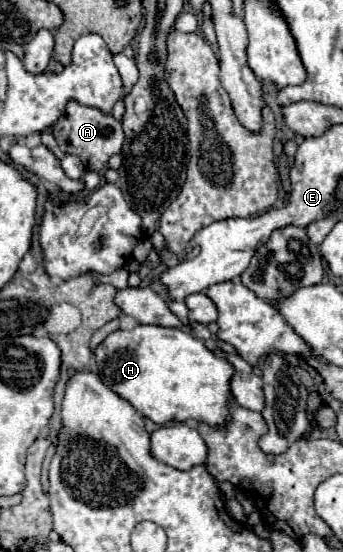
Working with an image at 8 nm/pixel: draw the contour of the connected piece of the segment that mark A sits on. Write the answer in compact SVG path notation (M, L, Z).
M69 102L65 114L57 120L57 124L51 128L53 136L59 144L59 148L65 154L75 154L81 158L85 168L97 170L103 174L107 170L107 162L113 154L121 152L123 146L123 128L121 122L115 120L111 114L103 114L101 110L89 108L89 106L79 106L79 102Z

